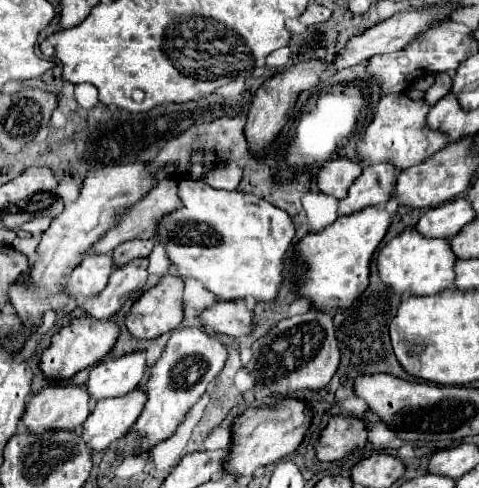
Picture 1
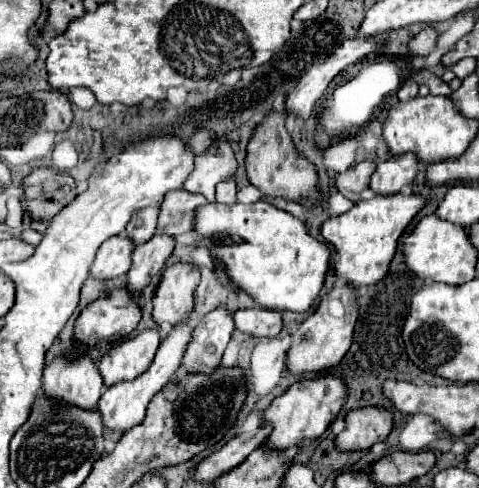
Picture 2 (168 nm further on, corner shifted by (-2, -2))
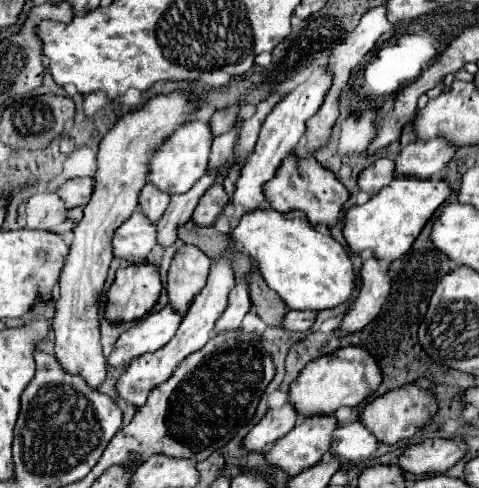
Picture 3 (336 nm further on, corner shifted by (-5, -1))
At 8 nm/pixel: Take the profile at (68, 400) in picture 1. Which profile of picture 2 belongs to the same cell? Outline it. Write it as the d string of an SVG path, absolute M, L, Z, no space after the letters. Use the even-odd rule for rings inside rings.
M79 356L75 360L57 358L43 370L43 394L55 402L73 402L73 406L81 406L81 410L95 410L101 398L101 388L103 378L89 356Z

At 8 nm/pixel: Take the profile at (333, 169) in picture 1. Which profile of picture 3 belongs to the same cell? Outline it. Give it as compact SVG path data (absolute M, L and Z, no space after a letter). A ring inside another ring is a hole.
M376 159L370 167L366 167L360 173L358 185L362 191L368 191L372 195L376 195L382 187L386 187L392 179L394 179L394 161L392 159Z

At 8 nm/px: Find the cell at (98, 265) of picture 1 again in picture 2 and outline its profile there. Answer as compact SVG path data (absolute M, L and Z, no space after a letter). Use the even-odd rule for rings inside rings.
M113 236L113 238L105 240L95 254L95 262L93 262L89 274L103 282L109 278L123 276L131 266L133 248L135 248L135 244L125 236Z

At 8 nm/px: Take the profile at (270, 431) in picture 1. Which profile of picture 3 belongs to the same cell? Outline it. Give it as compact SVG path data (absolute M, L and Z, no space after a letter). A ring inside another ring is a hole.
M346 345L330 355L310 361L298 379L290 385L290 401L300 415L324 415L336 411L342 405L360 405L378 389L380 381L380 365L376 365L376 359L368 353L368 349L362 345Z

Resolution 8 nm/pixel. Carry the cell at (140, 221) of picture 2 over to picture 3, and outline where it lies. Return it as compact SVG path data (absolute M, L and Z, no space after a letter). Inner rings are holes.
M144 185L142 193L140 193L140 207L148 215L150 221L156 223L162 217L168 203L170 203L170 193L160 193L160 189L156 189L156 185Z

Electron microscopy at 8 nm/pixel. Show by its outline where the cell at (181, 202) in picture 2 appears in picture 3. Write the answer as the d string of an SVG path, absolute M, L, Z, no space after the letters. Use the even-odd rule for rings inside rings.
M212 185L212 189L208 189L208 193L204 193L204 197L200 199L200 203L194 209L192 221L200 227L212 225L216 215L224 209L224 205L228 203L228 193L224 191L224 185Z

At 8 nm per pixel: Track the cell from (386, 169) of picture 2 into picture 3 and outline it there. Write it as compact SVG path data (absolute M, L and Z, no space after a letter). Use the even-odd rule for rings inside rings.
M434 137L434 141L410 143L396 159L396 175L416 175L430 179L454 159L456 149L458 147L448 145L444 137Z

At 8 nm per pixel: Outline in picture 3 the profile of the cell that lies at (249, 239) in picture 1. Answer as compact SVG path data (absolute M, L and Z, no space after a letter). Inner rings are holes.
M258 209L256 213L246 213L230 235L234 241L242 243L244 251L248 251L252 259L258 261L264 281L268 283L270 289L274 289L282 297L288 309L298 309L298 311L332 309L340 303L346 303L350 295L356 291L356 275L348 251L332 235L318 233L308 223L306 215L300 211L278 213L274 209Z

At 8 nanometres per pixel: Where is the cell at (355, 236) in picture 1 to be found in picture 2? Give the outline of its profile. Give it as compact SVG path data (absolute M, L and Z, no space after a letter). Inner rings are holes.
M393 194L373 196L371 200L357 202L349 212L329 218L321 226L321 236L335 248L335 276L349 282L355 290L379 282L389 268L389 262L397 250L397 240L403 234L411 218L423 208L425 198L417 194Z

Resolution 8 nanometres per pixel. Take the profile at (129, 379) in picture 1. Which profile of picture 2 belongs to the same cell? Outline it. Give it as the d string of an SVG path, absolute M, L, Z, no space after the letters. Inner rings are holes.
M143 330L131 340L121 340L113 344L99 362L99 372L105 386L115 386L117 382L129 382L139 378L153 362L159 348L159 332Z

